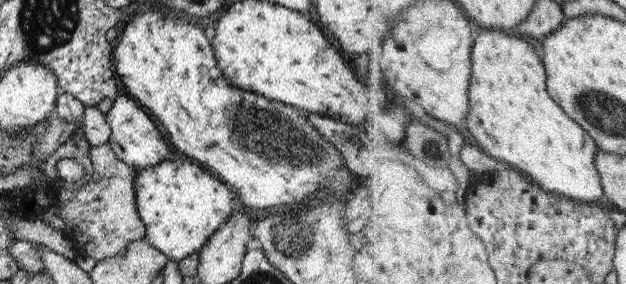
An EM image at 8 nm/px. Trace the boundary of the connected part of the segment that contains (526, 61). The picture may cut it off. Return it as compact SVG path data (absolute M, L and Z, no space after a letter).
M480 29L473 48L473 78L470 81L470 113L466 125L479 147L500 162L518 170L549 192L558 192L574 200L597 204L605 195L598 168L596 140L550 96L546 65L536 49L514 35L499 29Z

